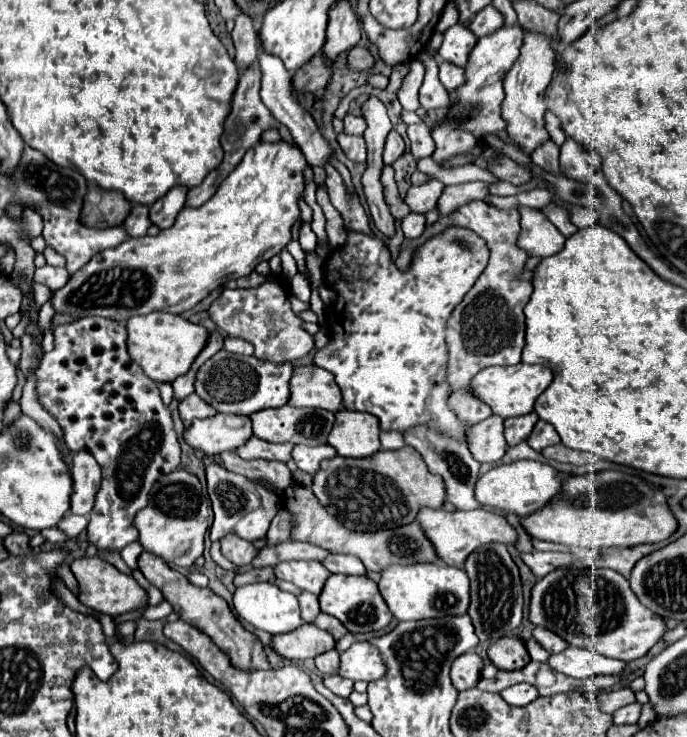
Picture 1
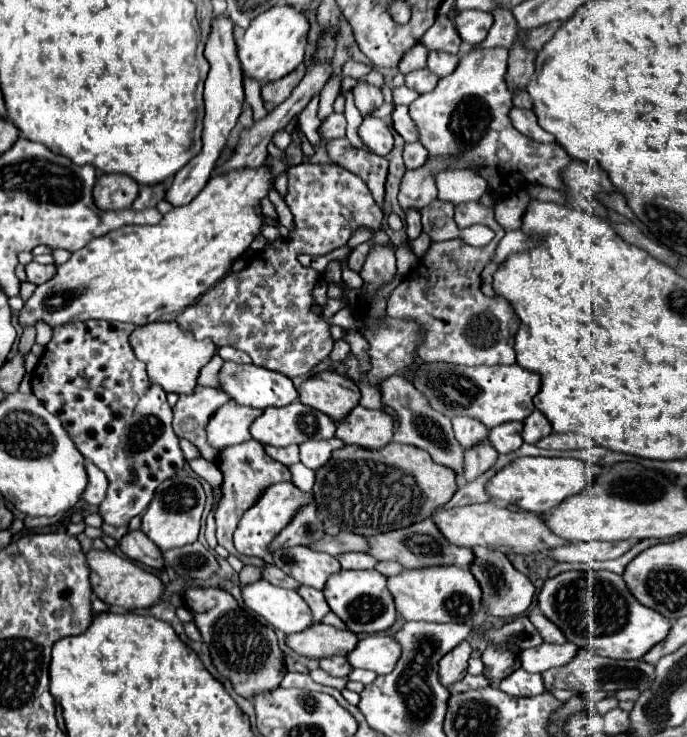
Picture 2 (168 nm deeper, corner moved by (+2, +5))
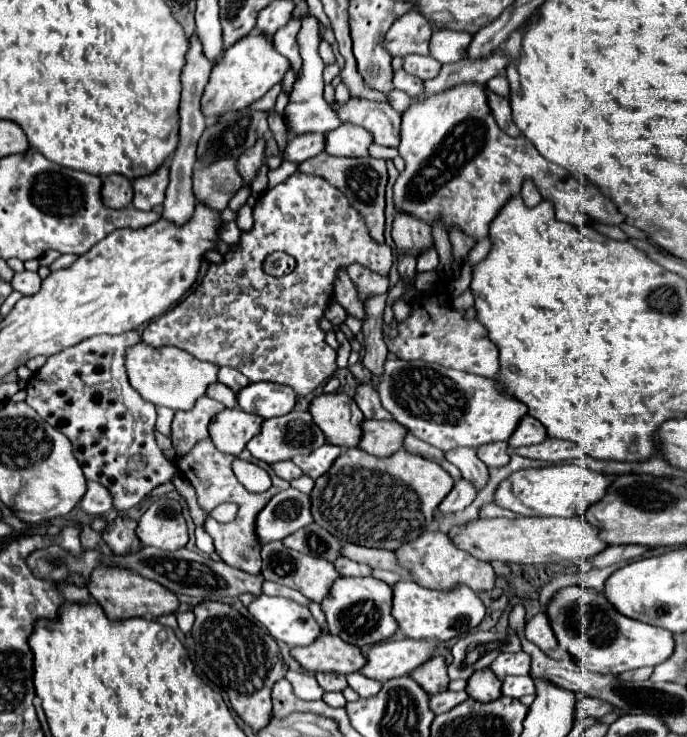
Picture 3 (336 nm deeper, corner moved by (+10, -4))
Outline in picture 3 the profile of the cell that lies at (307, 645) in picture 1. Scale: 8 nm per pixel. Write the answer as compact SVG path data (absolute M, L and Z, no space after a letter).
M323 633L307 647L293 647L291 655L301 663L305 671L311 673L333 671L349 675L365 667L365 655L361 649L331 633Z

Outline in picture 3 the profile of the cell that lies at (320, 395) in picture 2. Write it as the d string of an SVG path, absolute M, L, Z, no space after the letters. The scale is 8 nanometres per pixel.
M323 393L313 399L309 413L319 429L323 429L327 443L339 447L357 447L361 441L363 413L357 403L343 393Z

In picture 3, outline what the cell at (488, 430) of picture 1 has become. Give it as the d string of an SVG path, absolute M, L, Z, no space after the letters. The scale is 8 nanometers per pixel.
M465 479L457 481L453 491L443 499L443 503L439 505L439 511L443 515L447 513L457 513L457 511L463 511L465 507L469 507L473 503L477 493L473 493L473 485L467 485Z

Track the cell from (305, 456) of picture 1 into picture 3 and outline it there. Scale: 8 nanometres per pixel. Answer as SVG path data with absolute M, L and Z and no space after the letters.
M325 443L321 449L317 449L317 451L309 453L309 455L295 457L293 461L299 465L299 469L305 475L309 475L311 479L317 479L317 477L321 477L323 473L327 473L331 469L331 465L339 457L339 453L341 453L341 447Z

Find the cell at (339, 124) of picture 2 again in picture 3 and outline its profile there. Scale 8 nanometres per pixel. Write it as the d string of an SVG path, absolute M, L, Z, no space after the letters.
M307 133L305 137L291 137L283 149L283 159L287 161L293 161L293 163L301 163L301 161L307 161L309 157L313 155L319 155L323 153L323 141L325 135L319 135L319 133Z

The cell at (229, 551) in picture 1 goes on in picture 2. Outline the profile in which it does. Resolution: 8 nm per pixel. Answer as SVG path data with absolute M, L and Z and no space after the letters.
M249 440L249 442L243 442L243 444L235 444L235 446L229 446L229 448L223 448L223 456L217 460L217 466L219 470L223 472L223 500L219 504L219 510L215 514L215 520L217 520L217 540L219 544L233 556L237 556L243 564L253 564L253 566L263 566L265 562L261 558L255 558L255 556L243 556L235 550L233 546L233 532L237 528L237 522L241 518L241 514L253 506L253 502L257 500L257 494L263 492L263 488L267 488L269 484L275 484L275 482L283 482L283 480L289 480L289 470L287 466L283 466L281 462L269 458L263 450L263 444L257 444L257 440Z

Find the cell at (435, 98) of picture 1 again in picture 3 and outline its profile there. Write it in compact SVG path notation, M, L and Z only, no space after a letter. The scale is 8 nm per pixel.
M401 69L401 71L395 71L395 77L393 77L395 89L405 91L409 97L415 97L417 93L421 93L421 83L423 83L421 79L417 79L417 77L405 73L403 69Z

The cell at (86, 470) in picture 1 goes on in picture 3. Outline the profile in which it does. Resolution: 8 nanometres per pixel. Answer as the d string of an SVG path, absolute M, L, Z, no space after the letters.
M89 481L87 493L81 499L81 507L85 513L99 517L99 515L105 515L113 507L113 497L111 497L109 489L105 489L101 483Z

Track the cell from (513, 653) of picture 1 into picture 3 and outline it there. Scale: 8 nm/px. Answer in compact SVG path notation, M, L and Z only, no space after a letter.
M481 669L473 677L469 677L465 693L475 701L489 703L501 695L501 681L493 677L493 673L489 673L487 669Z

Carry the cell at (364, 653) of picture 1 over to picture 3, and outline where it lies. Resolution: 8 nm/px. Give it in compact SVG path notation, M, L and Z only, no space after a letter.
M393 639L373 645L365 657L367 665L361 669L365 677L377 681L389 681L395 677L409 675L413 669L433 657L437 641L415 641L415 639Z

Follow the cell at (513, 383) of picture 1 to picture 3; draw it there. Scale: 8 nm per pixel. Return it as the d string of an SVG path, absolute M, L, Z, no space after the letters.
M387 359L379 377L377 393L381 405L397 423L407 427L417 439L443 451L457 447L477 449L485 443L507 441L519 419L527 415L525 405L503 395L493 379L455 371L437 363Z

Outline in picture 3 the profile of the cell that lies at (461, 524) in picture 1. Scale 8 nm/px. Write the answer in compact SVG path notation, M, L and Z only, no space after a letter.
M579 515L569 519L559 517L517 517L517 519L473 519L461 525L459 535L453 537L455 545L469 551L477 559L485 561L507 561L507 563L557 563L557 561L573 561L573 559L593 559L593 555L601 553L609 547L599 539L599 531L581 519Z

